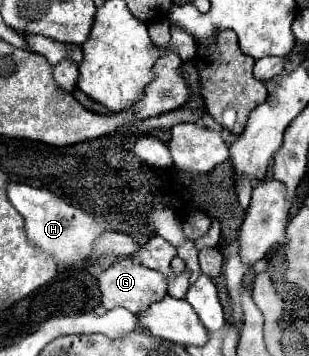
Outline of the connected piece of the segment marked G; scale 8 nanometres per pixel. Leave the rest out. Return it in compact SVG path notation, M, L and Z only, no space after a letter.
M118 258L118 262L114 262L108 270L104 270L98 278L98 286L102 292L102 306L104 308L128 308L130 312L140 312L146 310L152 302L158 302L166 296L166 278L164 274L150 270L146 266L140 264L140 260L136 258Z

